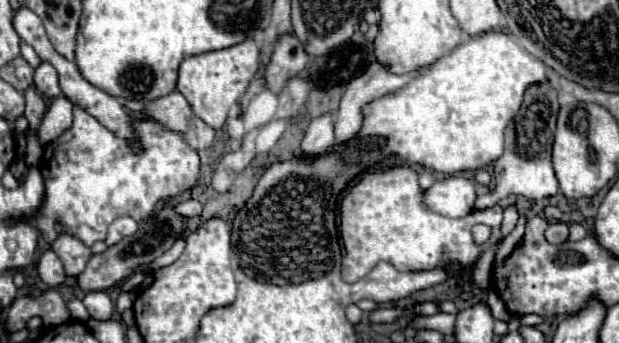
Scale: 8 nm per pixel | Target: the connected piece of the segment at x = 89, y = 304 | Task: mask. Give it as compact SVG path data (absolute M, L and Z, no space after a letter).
M88 292L82 302L94 320L106 322L112 318L114 304L112 304L112 298L108 296L108 292Z

